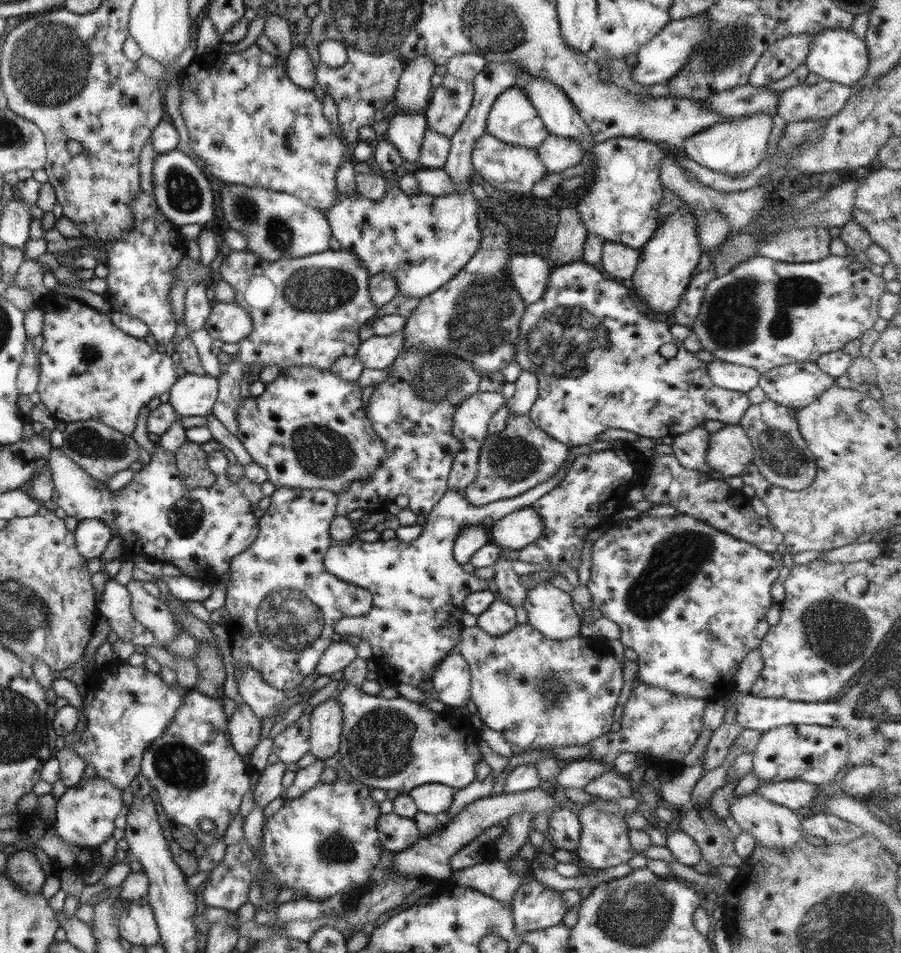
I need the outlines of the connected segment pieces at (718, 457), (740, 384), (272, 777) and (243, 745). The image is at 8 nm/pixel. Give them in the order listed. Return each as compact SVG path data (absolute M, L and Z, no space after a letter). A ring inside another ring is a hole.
M727 425L709 434L706 450L706 463L712 476L723 481L730 476L740 476L744 469L751 468L753 447L745 430L739 425Z
M713 358L706 363L709 380L723 390L744 392L751 390L758 384L759 374L748 366L739 366L730 362L723 362Z
M277 761L271 765L266 765L263 771L259 772L252 790L254 806L263 809L269 802L280 797L283 789L281 779L285 771L285 764Z
M242 703L237 705L226 727L233 750L239 756L250 758L251 751L260 740L261 721L245 703Z

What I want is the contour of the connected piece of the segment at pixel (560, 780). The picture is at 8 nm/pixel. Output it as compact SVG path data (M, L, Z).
M579 758L565 765L560 773L556 776L552 785L561 786L563 788L583 788L589 781L595 780L596 776L606 771L612 770L612 766L595 761Z

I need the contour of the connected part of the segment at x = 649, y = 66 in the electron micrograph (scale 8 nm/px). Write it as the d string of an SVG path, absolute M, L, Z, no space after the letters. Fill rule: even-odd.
M704 12L691 18L670 20L653 39L639 48L637 64L631 69L631 81L643 88L669 81L683 68L683 64L689 62L689 54L699 41L705 38L704 32L707 27L708 20Z

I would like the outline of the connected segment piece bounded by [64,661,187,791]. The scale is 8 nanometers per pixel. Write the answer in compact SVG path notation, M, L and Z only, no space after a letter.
M114 661L100 671L101 684L92 692L85 692L82 697L82 711L85 714L86 726L79 734L79 740L64 743L87 766L93 766L94 776L104 778L109 784L122 791L140 773L141 759L148 745L157 740L167 725L173 720L178 706L186 702L183 695L187 693L185 686L170 687L161 681L157 674L148 672L145 667L129 666L126 662Z

